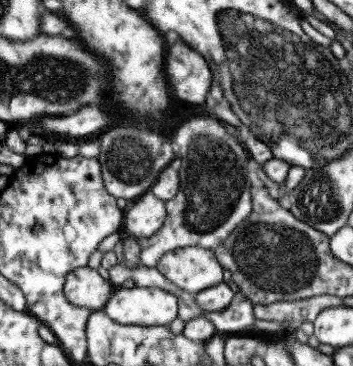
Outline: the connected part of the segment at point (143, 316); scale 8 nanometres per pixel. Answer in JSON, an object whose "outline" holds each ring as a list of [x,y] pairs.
{"outline":[[[117,287],[102,310],[120,325],[168,325],[177,317],[177,297],[158,288]]]}

